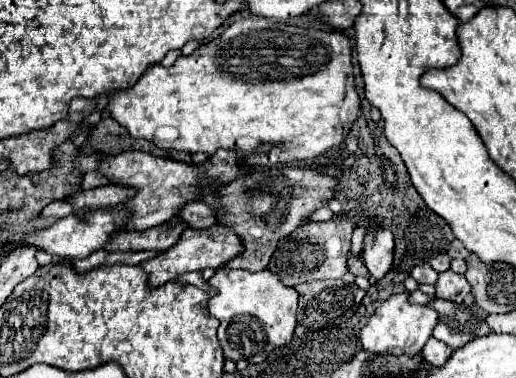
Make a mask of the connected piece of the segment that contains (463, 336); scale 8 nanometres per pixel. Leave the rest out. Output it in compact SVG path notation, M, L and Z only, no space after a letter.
M431 299L427 305L439 313L439 341L445 341L451 349L459 349L459 345L489 333L485 323L487 313L475 309L475 305L465 307L463 303L455 305L443 299Z

